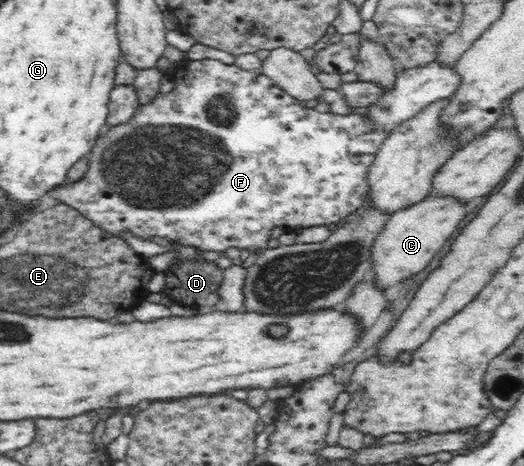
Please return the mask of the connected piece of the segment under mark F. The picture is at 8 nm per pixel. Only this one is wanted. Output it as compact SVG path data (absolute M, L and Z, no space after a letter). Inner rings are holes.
M203 58L190 61L182 66L172 79L174 88L168 93L159 93L147 105L140 105L125 123L110 127L108 132L96 140L96 146L89 156L90 170L78 182L68 182L60 189L52 190L51 202L64 202L80 211L98 228L114 236L130 230L137 236L148 240L154 236L165 238L175 243L187 243L202 251L223 253L230 247L255 251L264 251L271 239L273 228L281 227L286 231L298 231L314 226L328 226L337 223L360 209L365 204L365 176L368 166L372 164L376 151L388 134L374 130L371 122L360 114L336 116L329 112L322 113L314 108L302 107L297 98L282 90L271 78L263 78L258 71L249 71L236 64L225 64L220 60Z

